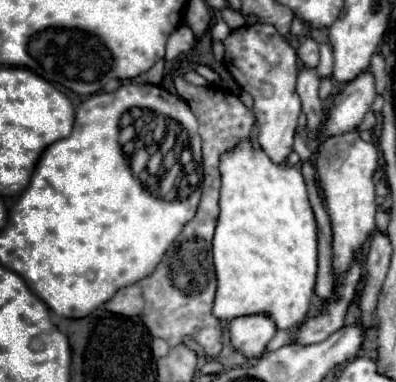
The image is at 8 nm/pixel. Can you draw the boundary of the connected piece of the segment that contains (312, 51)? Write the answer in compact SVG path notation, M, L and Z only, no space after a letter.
M305 38L297 54L299 54L299 60L309 68L315 68L319 64L319 44L313 38Z

